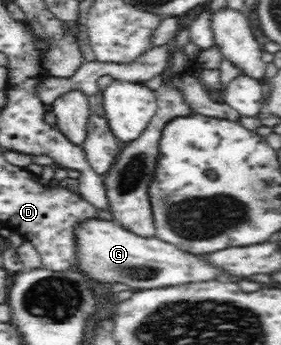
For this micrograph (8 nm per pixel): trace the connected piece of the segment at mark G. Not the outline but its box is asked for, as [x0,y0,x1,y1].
[77,221,230,291]

